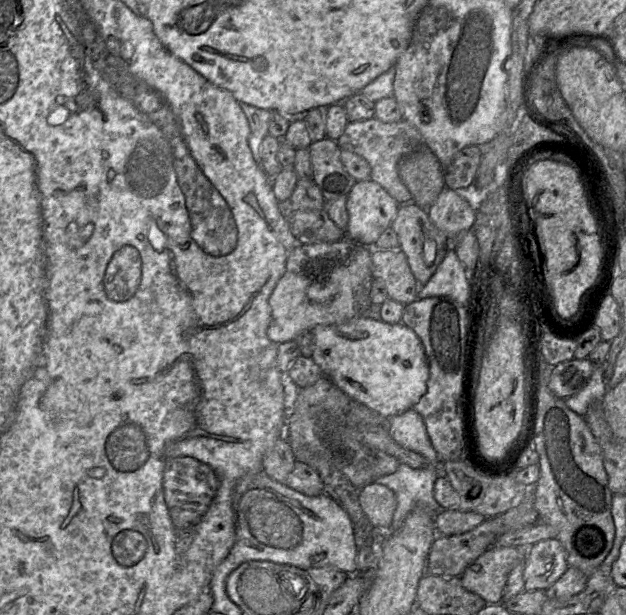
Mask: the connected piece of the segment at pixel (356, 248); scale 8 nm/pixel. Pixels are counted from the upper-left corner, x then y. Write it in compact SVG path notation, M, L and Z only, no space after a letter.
M349 238L330 243L298 243L286 261L285 272L269 297L272 322L267 330L268 338L276 344L294 341L304 331L318 325L338 325L354 317L360 317L372 304L372 248Z

